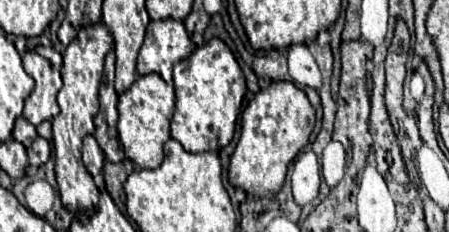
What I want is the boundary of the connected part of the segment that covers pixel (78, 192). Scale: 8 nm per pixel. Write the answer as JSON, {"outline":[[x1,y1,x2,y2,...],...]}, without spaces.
{"outline":[[103,23,95,27,81,29,75,41,63,53,63,87,59,91,59,115,53,119,53,147,55,147,55,177,59,185,61,203,73,215,83,213,83,209,91,209,99,201,99,189,93,177,87,173,81,161,81,141,85,135,93,134,93,119,99,111,99,85,103,77,103,61,105,55,113,47,113,37]]}

